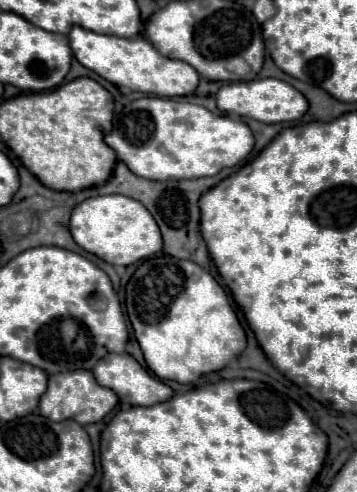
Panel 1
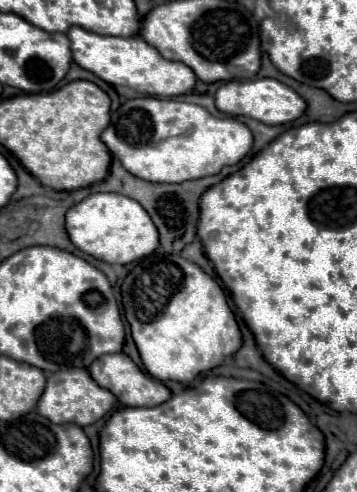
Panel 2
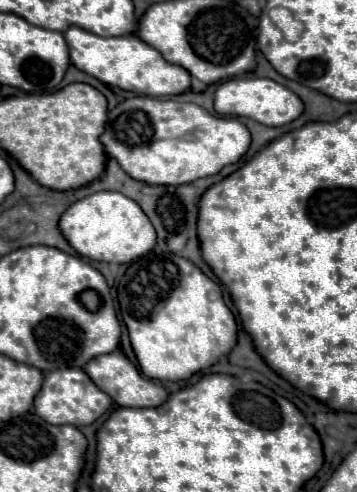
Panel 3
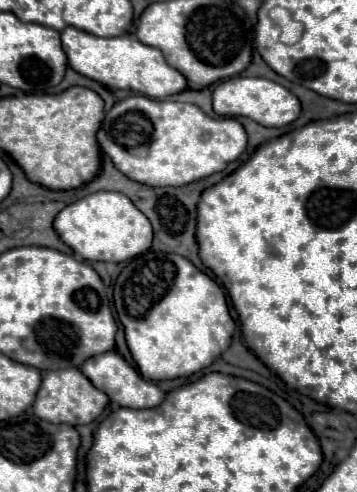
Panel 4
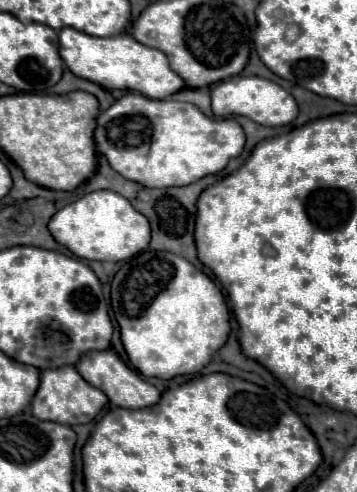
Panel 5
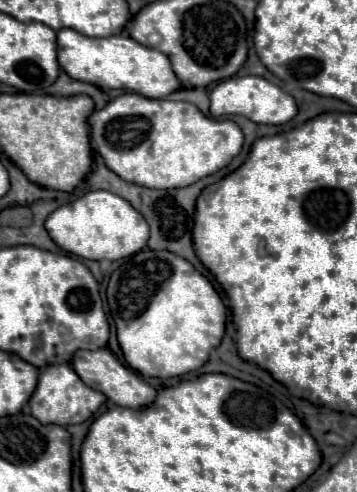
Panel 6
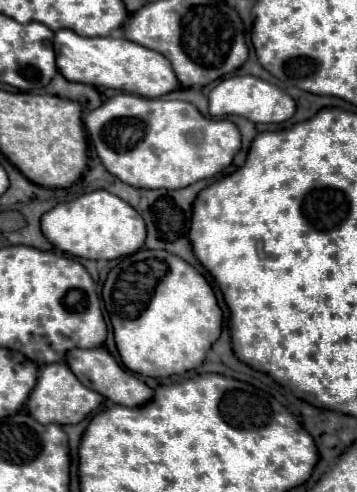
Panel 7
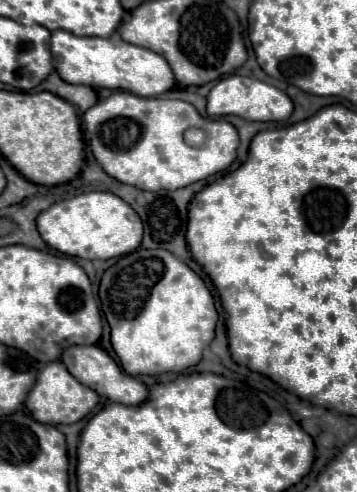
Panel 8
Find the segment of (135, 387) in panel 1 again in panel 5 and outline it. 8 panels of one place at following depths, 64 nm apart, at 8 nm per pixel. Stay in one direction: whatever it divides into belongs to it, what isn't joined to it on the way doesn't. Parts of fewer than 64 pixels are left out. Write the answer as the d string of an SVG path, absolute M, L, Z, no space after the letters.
M104 350L104 352L90 352L90 354L80 358L76 368L78 368L80 376L84 376L84 380L88 380L88 384L92 384L94 388L100 388L110 398L110 402L114 402L116 406L122 406L122 408L148 408L148 406L154 406L160 400L160 392L152 384L142 380L138 376L138 372L128 368L116 356L116 352Z

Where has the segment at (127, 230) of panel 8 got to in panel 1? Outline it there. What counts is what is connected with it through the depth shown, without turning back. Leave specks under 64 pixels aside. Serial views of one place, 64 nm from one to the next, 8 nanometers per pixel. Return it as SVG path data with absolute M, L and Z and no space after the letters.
M122 194L94 196L78 204L70 214L70 234L80 248L108 264L128 266L162 250L162 236L152 214L138 200Z

